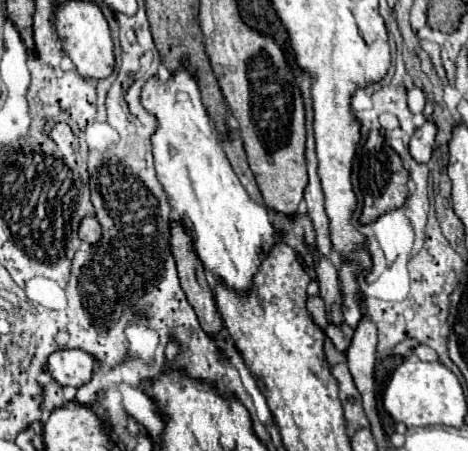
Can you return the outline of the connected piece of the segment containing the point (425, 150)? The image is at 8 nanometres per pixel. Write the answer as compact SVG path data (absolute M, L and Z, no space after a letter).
M425 121L425 125L413 133L411 143L409 143L409 153L417 163L429 163L435 133L437 133L437 127L429 121Z

